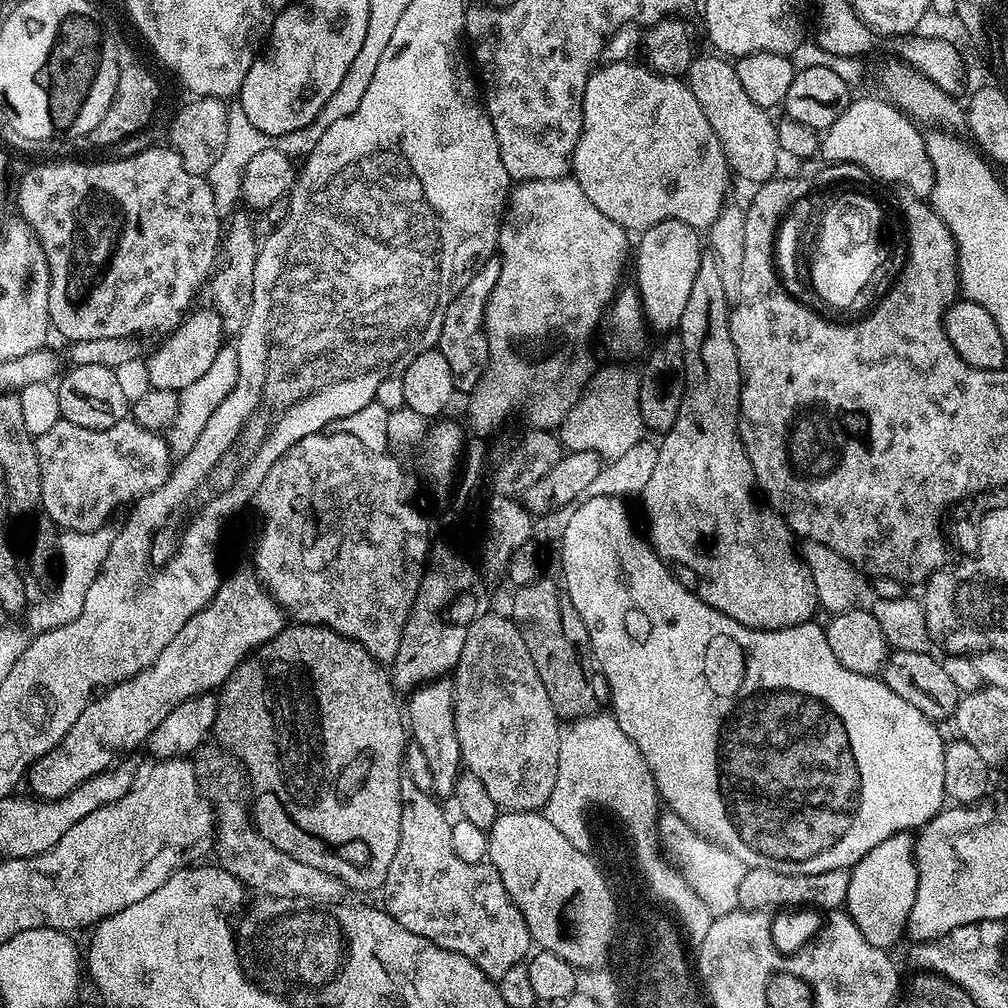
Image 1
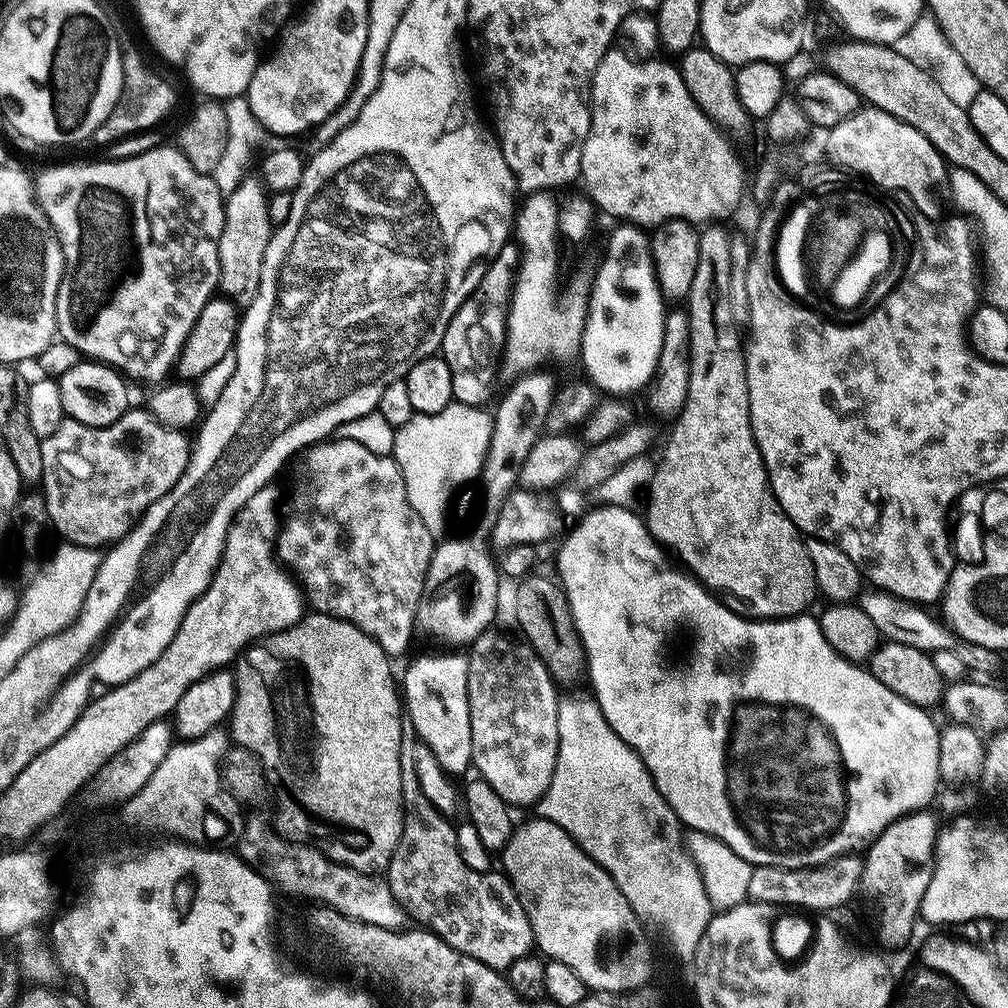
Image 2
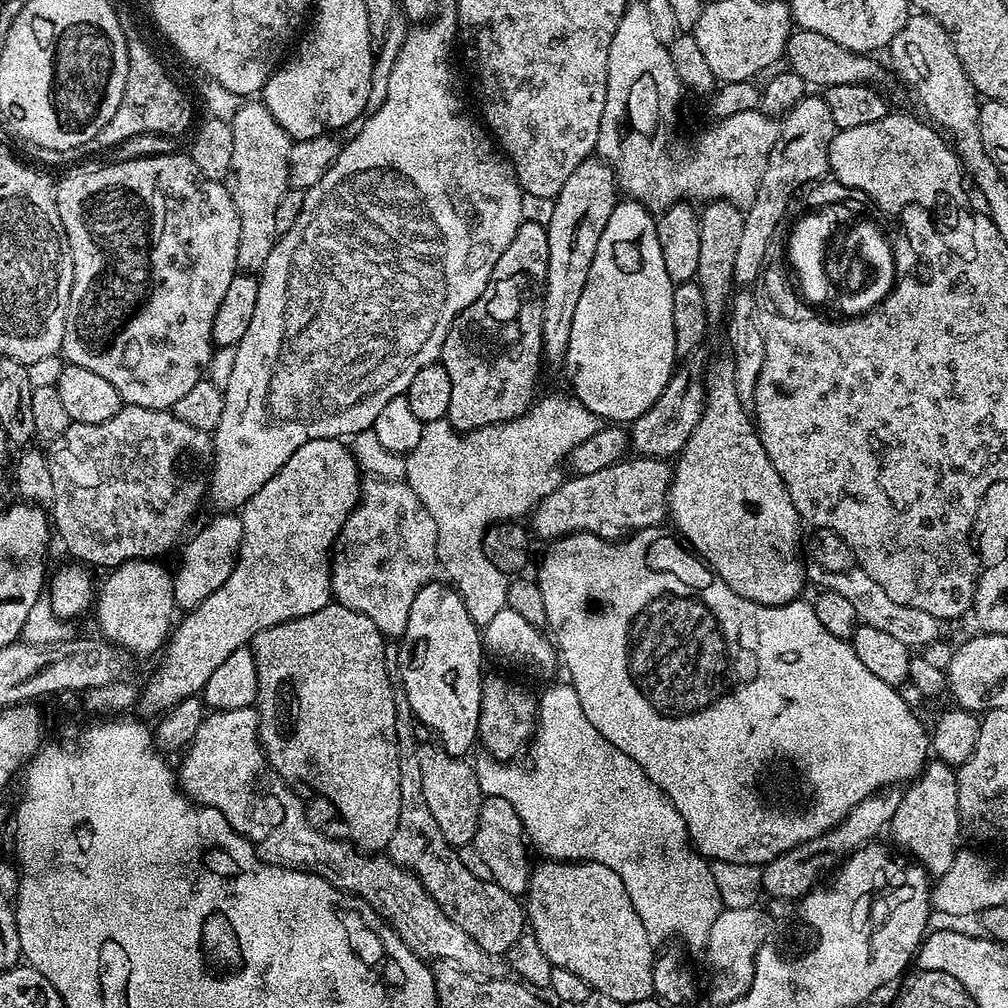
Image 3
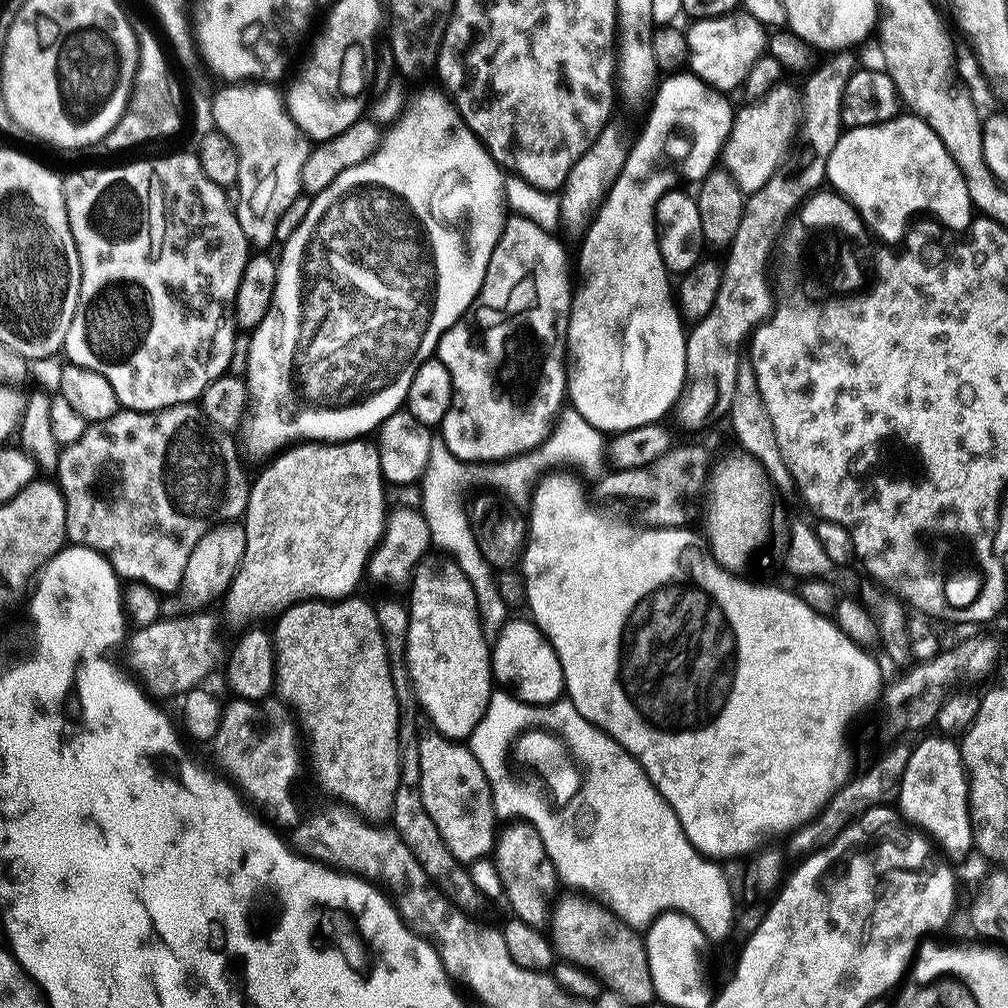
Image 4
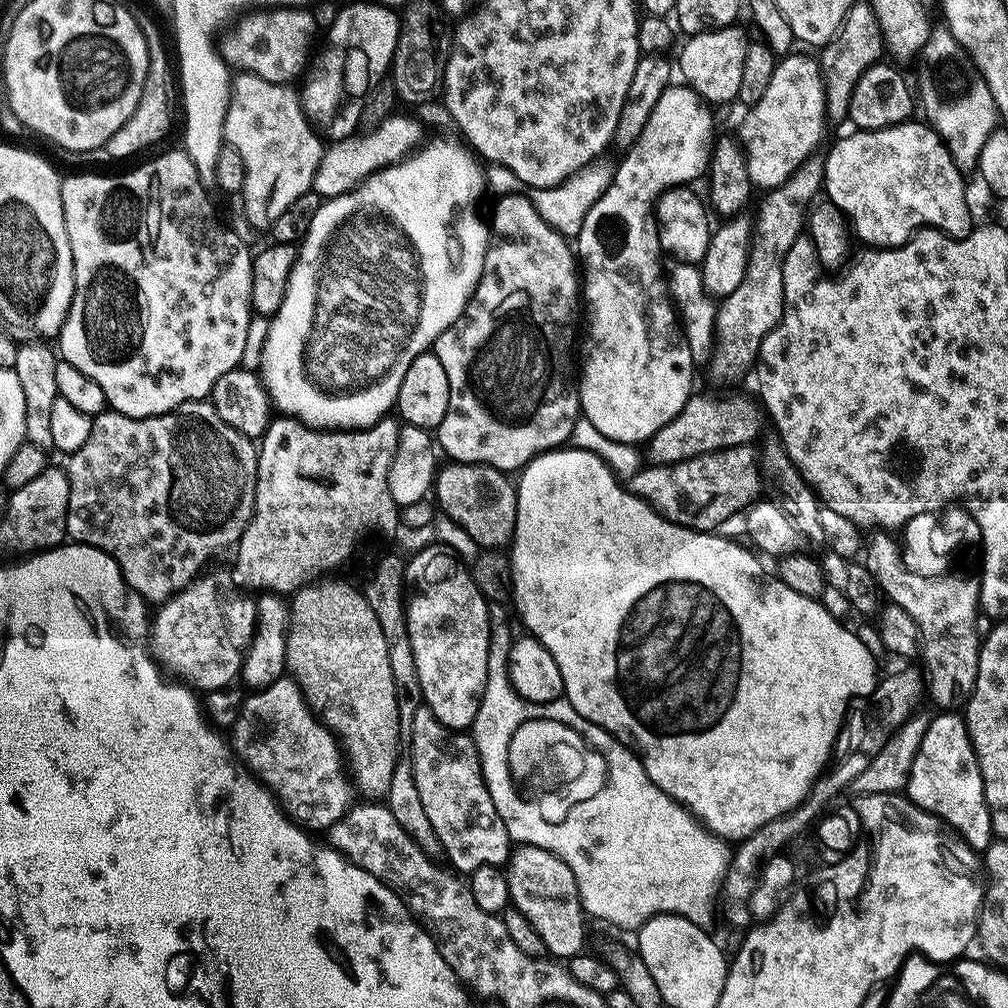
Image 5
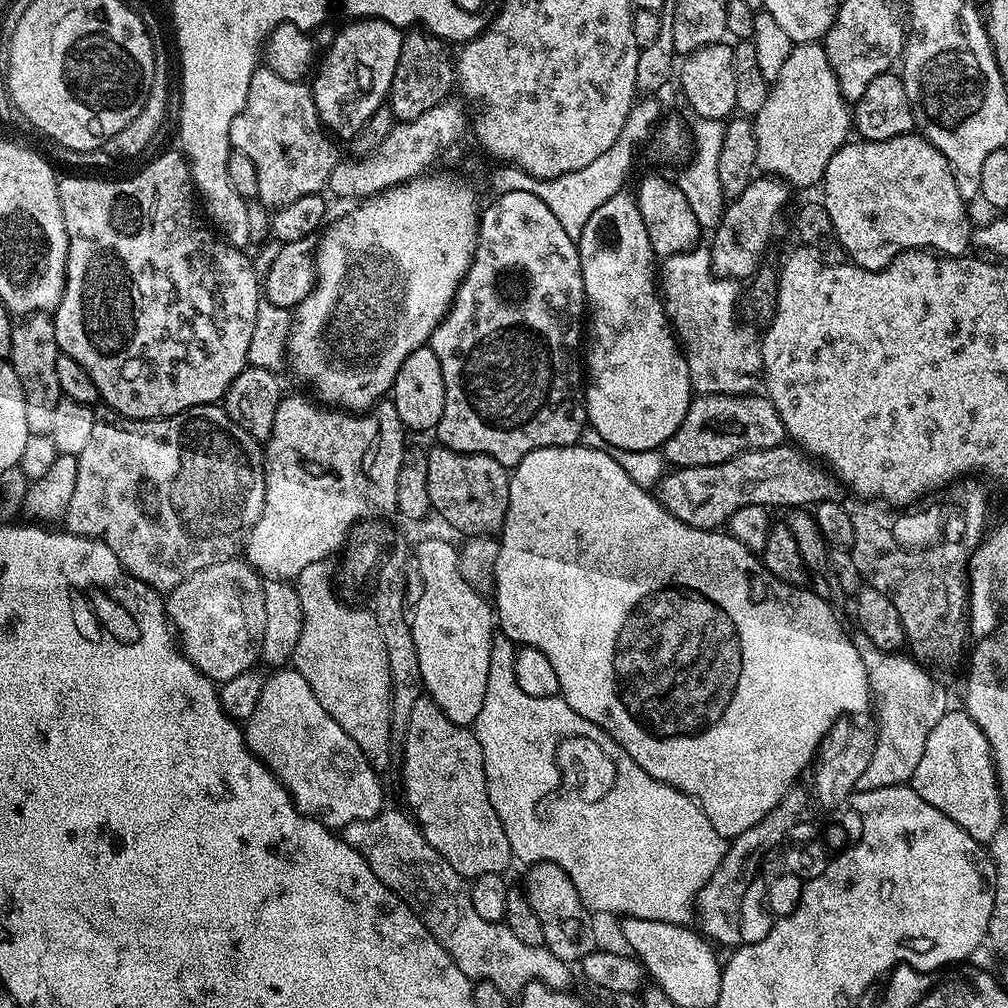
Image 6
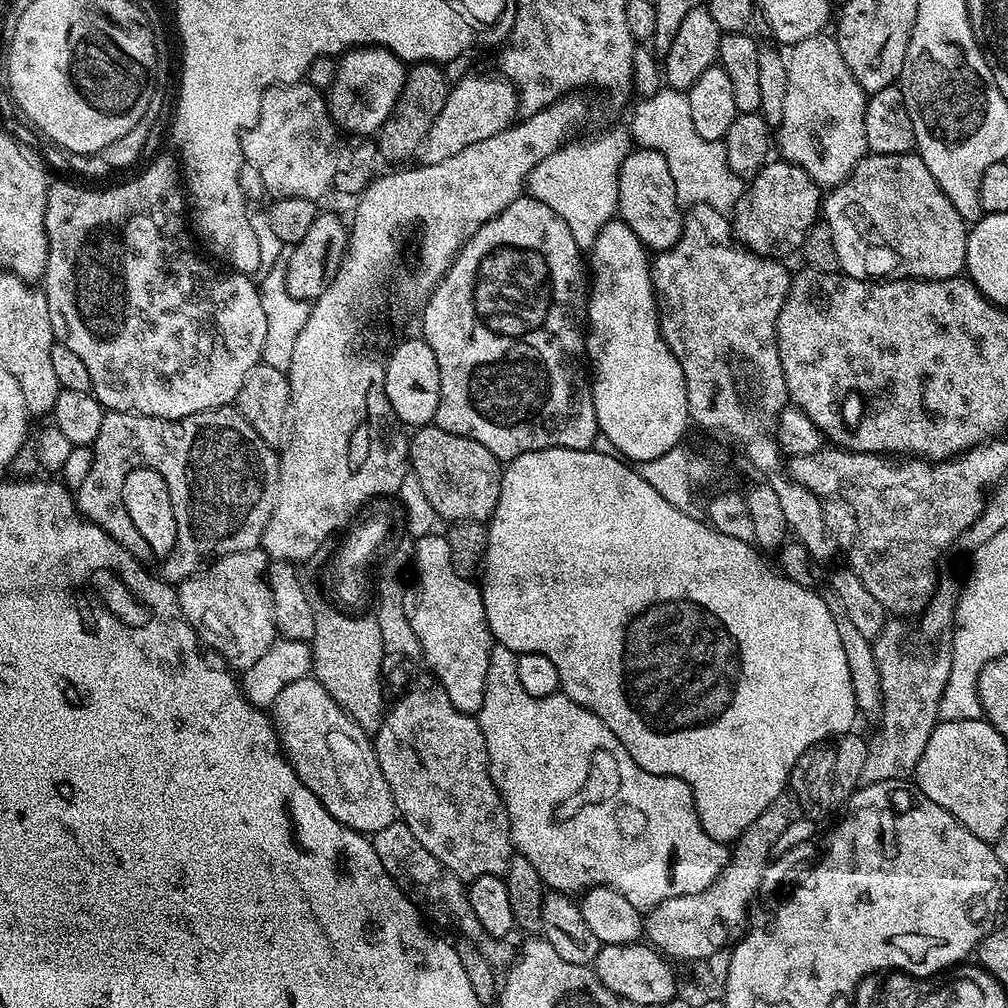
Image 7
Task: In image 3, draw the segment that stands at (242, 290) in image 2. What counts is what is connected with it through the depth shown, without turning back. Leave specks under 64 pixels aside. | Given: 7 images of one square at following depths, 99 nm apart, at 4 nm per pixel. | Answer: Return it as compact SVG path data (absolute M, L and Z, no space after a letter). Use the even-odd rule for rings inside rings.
M244 102L234 114L230 122L234 134L234 158L232 159L231 175L236 176L236 181L231 181L230 191L232 201L238 210L240 223L240 237L238 238L238 258L236 267L241 273L256 274L266 266L266 258L270 258L270 250L274 250L278 234L274 230L274 213L278 210L278 202L282 194L288 189L288 159L293 146L293 139L270 114L270 110L263 102Z

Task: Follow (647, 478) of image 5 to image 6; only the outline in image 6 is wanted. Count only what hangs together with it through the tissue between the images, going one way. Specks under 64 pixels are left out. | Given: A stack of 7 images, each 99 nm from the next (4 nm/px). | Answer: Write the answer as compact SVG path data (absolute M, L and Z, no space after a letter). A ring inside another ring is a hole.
M795 446L755 448L749 452L739 452L734 458L718 462L714 466L678 468L664 475L658 485L659 502L667 512L690 526L709 530L727 525L728 519L742 506L785 504L788 510L800 510L805 506L815 506L827 500L840 500L842 496L840 492L842 493L842 485L831 471L823 463L817 462L807 452Z

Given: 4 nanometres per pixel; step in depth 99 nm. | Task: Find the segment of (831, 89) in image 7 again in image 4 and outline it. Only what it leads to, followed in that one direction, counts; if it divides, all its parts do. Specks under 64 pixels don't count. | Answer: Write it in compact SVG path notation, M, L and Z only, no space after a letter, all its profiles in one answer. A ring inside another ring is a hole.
M781 82L762 99L745 105L732 117L732 129L722 153L722 168L731 174L746 194L751 194L770 182L770 174L774 174L776 167L789 155L800 127L802 96L788 82Z

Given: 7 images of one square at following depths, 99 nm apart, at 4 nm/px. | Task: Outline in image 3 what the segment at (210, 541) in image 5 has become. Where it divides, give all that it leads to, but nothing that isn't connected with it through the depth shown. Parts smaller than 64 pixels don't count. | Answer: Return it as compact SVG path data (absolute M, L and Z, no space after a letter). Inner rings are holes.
M129 404L121 407L120 412L114 414L114 418L110 418L106 422L98 422L97 424L77 424L73 422L69 424L67 430L61 436L54 438L47 445L46 455L50 466L50 474L54 477L54 494L50 501L50 520L54 525L55 535L56 532L60 535L60 540L64 543L65 550L76 559L73 561L79 562L84 566L93 564L96 568L111 570L120 564L125 564L127 560L164 558L160 556L166 555L179 542L180 535L183 534L184 527L188 524L187 514L180 512L180 492L188 492L191 488L199 486L200 475L203 472L205 475L206 466L211 465L212 462L212 438L209 433L198 430L187 422L182 422L171 410L143 408L142 406Z

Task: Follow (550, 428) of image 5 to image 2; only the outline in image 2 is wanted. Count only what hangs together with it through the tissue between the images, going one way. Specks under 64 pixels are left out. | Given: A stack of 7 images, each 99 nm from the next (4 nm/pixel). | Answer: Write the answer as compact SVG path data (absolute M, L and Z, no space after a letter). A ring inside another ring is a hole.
M519 243L504 244L500 253L487 261L484 276L478 286L466 298L466 302L462 302L446 326L440 352L446 366L450 366L452 399L457 404L478 408L487 405L487 400L492 396L492 352L488 347L499 349L505 339L508 308L512 303L512 288L516 285L516 276L520 271L521 255Z

